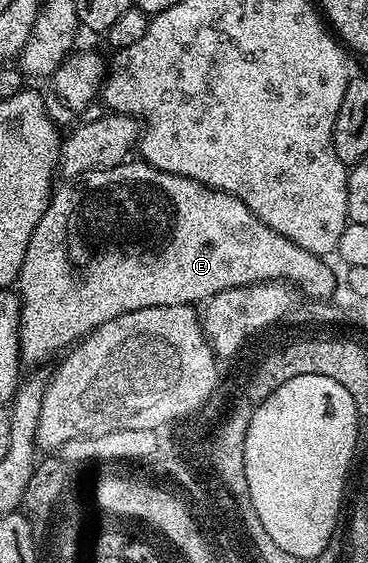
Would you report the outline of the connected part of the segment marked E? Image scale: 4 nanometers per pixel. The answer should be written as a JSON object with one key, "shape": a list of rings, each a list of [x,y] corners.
{"shape":[[[127,160],[107,170],[89,170],[76,178],[63,181],[53,191],[48,208],[44,216],[40,216],[40,224],[36,224],[36,232],[32,232],[32,240],[28,240],[28,252],[24,252],[24,264],[20,268],[16,279],[16,293],[22,299],[22,315],[18,329],[18,353],[21,361],[30,368],[38,368],[45,358],[53,356],[57,350],[65,351],[75,343],[91,334],[100,324],[108,320],[116,320],[116,316],[124,316],[140,308],[156,308],[157,306],[193,306],[196,301],[211,299],[215,294],[224,292],[228,288],[237,286],[252,286],[256,282],[285,282],[299,291],[307,294],[310,300],[326,300],[329,294],[336,290],[333,272],[328,264],[319,255],[308,252],[292,240],[280,236],[268,224],[264,224],[252,211],[247,208],[236,196],[223,190],[213,190],[184,176],[176,176],[172,172],[164,172],[160,168],[150,166],[141,160]]]}

